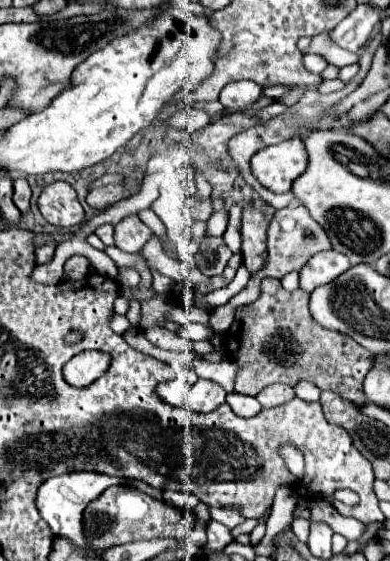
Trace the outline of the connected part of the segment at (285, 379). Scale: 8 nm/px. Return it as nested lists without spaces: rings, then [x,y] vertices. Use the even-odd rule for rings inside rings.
[[[264,279],[262,281],[262,295],[256,303],[248,305],[248,307],[238,307],[234,311],[234,321],[232,321],[232,327],[224,333],[224,347],[228,351],[228,357],[234,359],[238,363],[238,375],[236,375],[236,385],[234,385],[234,391],[236,393],[242,393],[242,395],[252,395],[256,397],[264,387],[268,385],[274,385],[274,383],[284,383],[284,385],[290,385],[294,387],[298,381],[308,381],[308,383],[314,383],[318,389],[328,389],[328,391],[334,391],[338,393],[340,397],[352,401],[354,405],[368,405],[366,401],[366,395],[362,391],[362,383],[364,383],[364,377],[366,373],[372,369],[372,361],[374,361],[374,355],[372,353],[366,353],[366,349],[362,349],[350,335],[342,335],[342,333],[334,333],[330,329],[324,329],[322,325],[318,325],[312,315],[310,315],[310,309],[308,309],[308,299],[310,295],[302,289],[296,289],[296,291],[286,291],[282,289],[280,281],[278,279]],[[316,335],[342,335],[342,351],[338,349],[332,349],[326,341],[324,345],[320,347],[316,343]],[[292,341],[292,351],[284,351],[286,345],[290,345]]]

